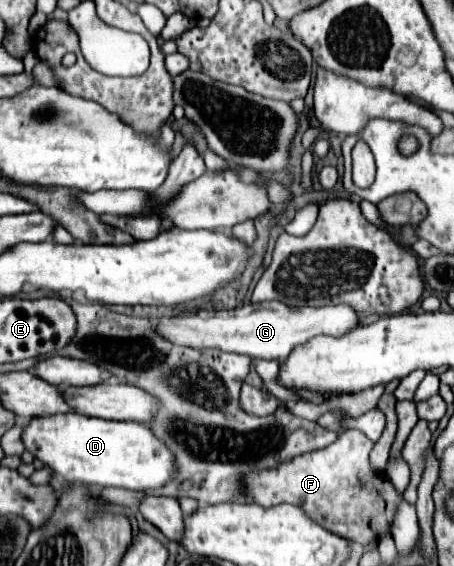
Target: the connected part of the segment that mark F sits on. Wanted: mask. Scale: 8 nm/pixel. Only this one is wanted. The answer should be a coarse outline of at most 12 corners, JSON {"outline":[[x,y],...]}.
{"outline":[[348,429],[252,475],[262,507],[298,505],[364,547],[392,535],[402,497]]}

